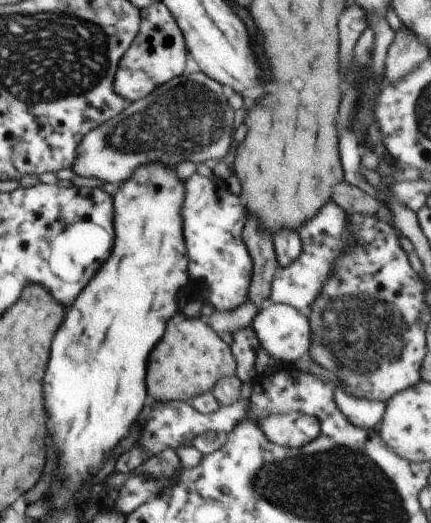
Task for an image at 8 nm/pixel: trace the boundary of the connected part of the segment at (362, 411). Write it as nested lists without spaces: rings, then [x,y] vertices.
[[[344,387],[335,389],[334,399],[339,410],[347,416],[348,421],[363,430],[374,430],[382,421],[385,403],[376,400],[356,398]]]

